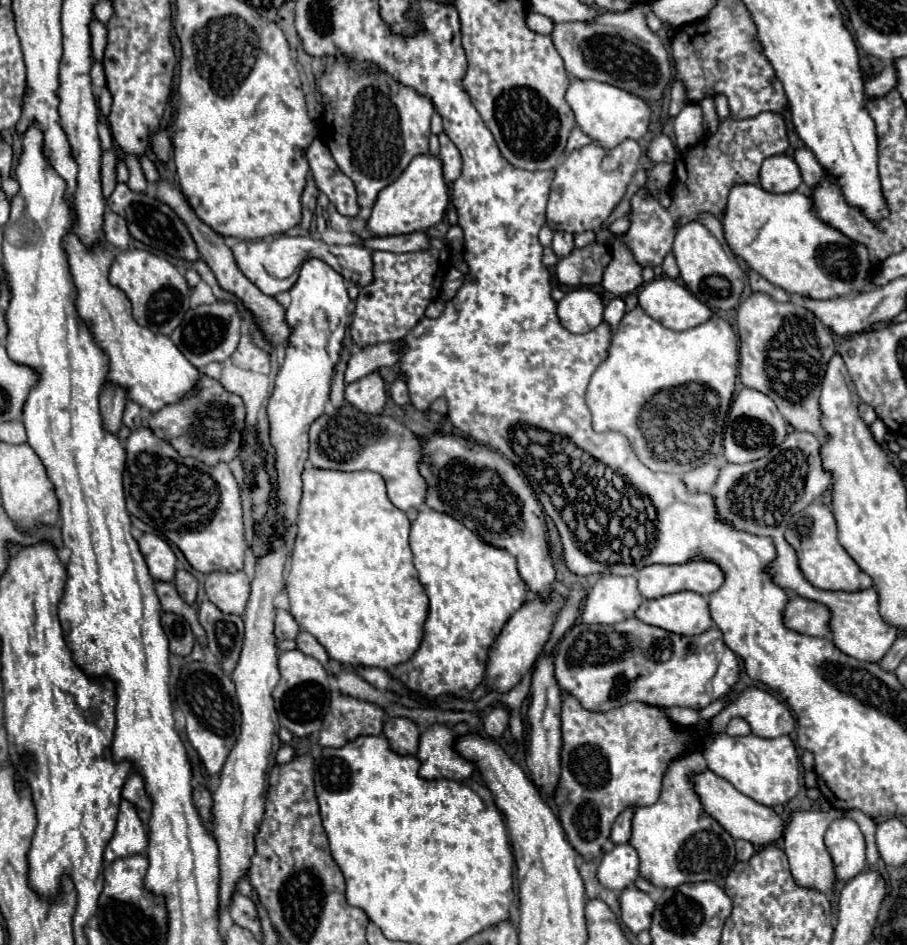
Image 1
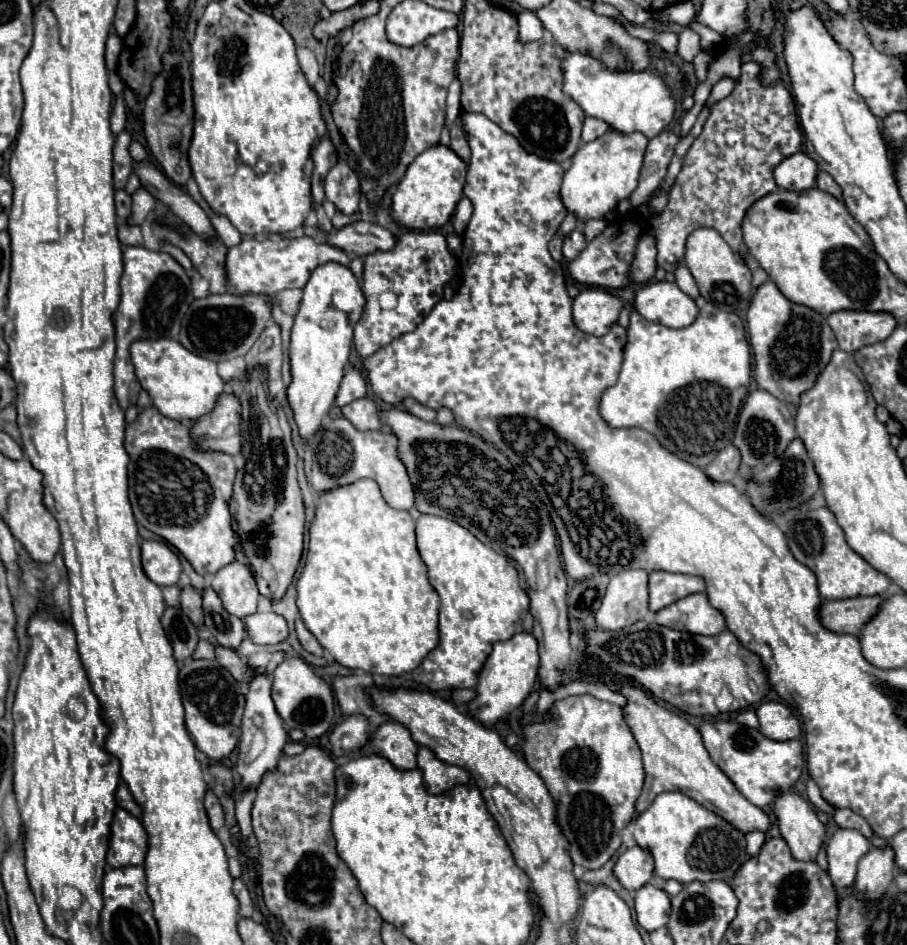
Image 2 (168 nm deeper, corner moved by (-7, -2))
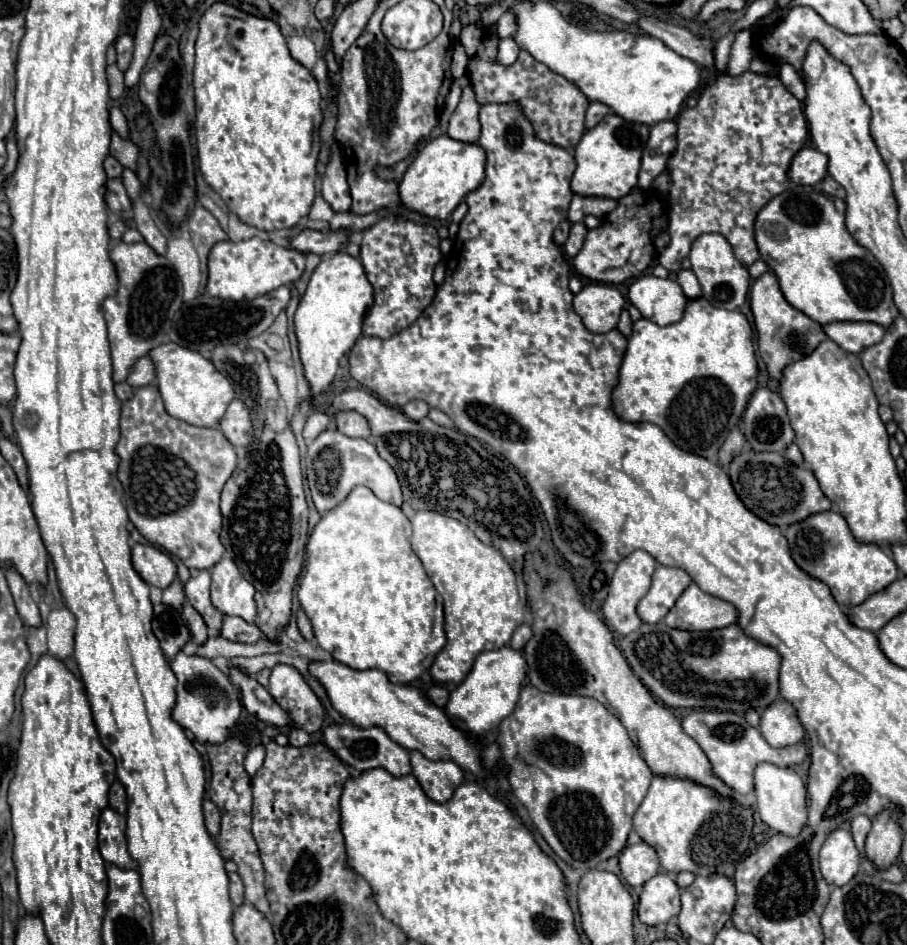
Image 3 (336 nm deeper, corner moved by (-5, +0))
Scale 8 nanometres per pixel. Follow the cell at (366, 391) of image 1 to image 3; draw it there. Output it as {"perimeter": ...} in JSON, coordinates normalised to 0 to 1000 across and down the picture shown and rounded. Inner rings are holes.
{"perimeter":[[[373,436],[370,449],[379,461],[408,463],[408,449],[404,449],[404,442],[395,440],[395,436]]]}

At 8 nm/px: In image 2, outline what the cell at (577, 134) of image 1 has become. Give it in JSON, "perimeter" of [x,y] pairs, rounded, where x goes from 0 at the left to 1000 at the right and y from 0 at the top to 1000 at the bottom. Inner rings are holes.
{"perimeter":[[[646,125],[646,129],[644,129],[644,138],[642,138],[642,148],[644,150],[650,150],[650,148],[657,148],[662,142],[666,142],[668,138],[670,138],[673,133],[666,129],[666,127],[662,127],[662,125]]]}

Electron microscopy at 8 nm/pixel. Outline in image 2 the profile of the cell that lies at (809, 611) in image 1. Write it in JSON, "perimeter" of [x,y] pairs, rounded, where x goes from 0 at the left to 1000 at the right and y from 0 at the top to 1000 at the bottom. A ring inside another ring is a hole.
{"perimeter":[[[975,631],[913,635],[904,643],[904,656],[917,669],[948,673],[950,665],[968,650],[972,637],[975,637]]]}

